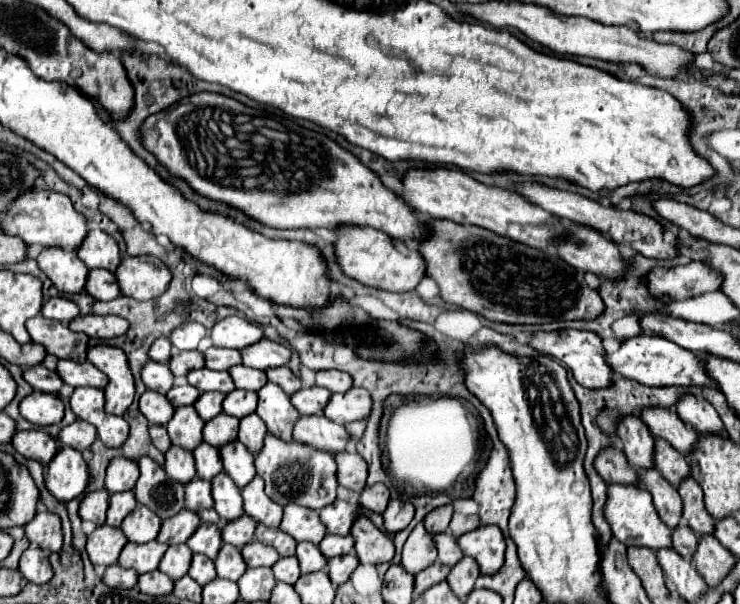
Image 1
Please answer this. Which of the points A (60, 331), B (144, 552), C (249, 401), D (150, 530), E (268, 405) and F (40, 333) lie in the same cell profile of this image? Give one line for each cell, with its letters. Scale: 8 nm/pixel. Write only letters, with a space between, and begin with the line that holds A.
A F
B
C
D
E

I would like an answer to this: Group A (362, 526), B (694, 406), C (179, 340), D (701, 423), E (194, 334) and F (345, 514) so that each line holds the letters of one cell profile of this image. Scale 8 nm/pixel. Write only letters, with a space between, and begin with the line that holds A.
A
B D
C E
F

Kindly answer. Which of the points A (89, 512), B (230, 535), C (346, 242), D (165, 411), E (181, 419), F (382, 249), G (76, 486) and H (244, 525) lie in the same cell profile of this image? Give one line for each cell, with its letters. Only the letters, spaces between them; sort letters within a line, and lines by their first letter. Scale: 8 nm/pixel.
A
B H
C F
D
E
G

